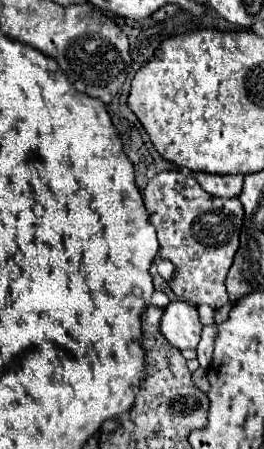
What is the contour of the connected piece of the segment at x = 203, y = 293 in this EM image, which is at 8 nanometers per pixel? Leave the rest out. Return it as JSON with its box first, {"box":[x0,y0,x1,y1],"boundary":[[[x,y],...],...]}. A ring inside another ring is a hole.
{"box":[144,171,244,309],"boundary":[[[162,171],[154,175],[148,185],[144,187],[144,201],[150,211],[150,221],[154,223],[158,231],[158,243],[160,243],[160,253],[158,257],[170,259],[176,265],[176,275],[168,283],[168,287],[186,303],[192,305],[210,305],[212,309],[218,309],[228,303],[228,291],[226,291],[226,273],[234,261],[234,253],[238,249],[238,237],[240,229],[244,223],[244,207],[242,203],[234,199],[224,199],[224,197],[212,197],[206,193],[194,175],[190,171]]]}

